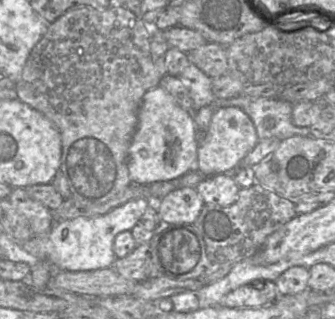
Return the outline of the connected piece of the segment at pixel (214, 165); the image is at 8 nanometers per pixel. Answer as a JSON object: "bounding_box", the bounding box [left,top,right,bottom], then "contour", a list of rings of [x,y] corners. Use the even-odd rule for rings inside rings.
{"bounding_box":[196,106,258,177],"contour":[[[236,106],[217,108],[213,112],[208,129],[199,137],[196,170],[206,177],[231,173],[258,141],[254,123],[245,111]]]}

